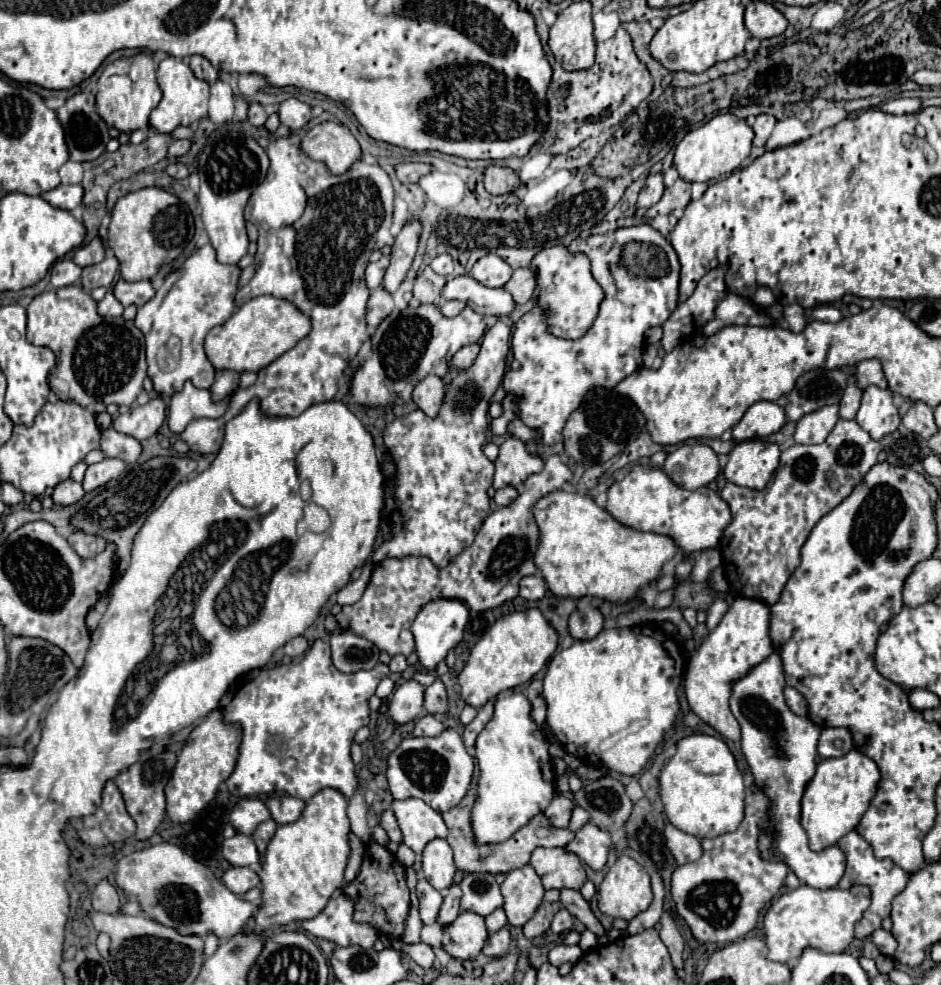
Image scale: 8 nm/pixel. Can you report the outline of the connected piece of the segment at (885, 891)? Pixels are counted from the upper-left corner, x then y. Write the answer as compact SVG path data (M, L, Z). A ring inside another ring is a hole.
M852 830L852 832L848 832L844 838L840 838L838 846L840 846L840 848L844 850L844 854L846 854L846 872L844 872L842 880L840 880L840 888L850 888L850 886L854 886L854 884L864 884L864 886L868 886L868 888L872 890L872 904L870 904L870 908L866 910L866 914L862 916L862 920L860 920L858 926L856 926L856 938L858 938L858 940L864 940L864 938L870 936L874 930L878 930L878 928L880 928L880 922L890 914L890 904L892 904L894 896L898 896L898 894L906 888L910 874L904 872L904 870L902 870L898 864L894 864L890 858L884 858L884 860L874 858L872 846L870 846L856 830Z

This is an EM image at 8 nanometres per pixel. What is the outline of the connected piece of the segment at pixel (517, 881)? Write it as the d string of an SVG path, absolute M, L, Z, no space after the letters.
M530 864L508 872L500 890L504 894L502 908L510 926L524 926L534 916L546 894L542 880Z

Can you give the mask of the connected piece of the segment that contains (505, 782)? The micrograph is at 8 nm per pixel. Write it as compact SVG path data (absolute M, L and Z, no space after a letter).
M512 692L504 698L496 700L494 706L494 718L486 724L486 728L478 734L476 740L476 760L480 768L478 784L476 784L476 802L472 806L472 830L474 830L474 842L484 844L496 844L504 842L514 836L520 828L524 828L536 814L544 812L550 800L554 798L554 774L550 770L552 758L548 752L548 740L538 728L538 724L530 716L532 704L522 692Z

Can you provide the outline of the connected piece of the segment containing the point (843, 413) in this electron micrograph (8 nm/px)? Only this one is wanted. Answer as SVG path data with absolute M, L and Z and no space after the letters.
M850 376L848 386L840 400L840 418L854 418L858 412L858 406L860 406L860 398L862 398L862 390L858 388L856 378Z

